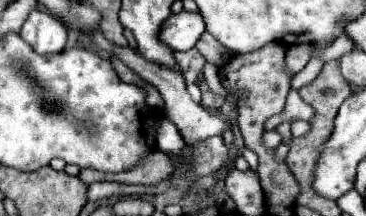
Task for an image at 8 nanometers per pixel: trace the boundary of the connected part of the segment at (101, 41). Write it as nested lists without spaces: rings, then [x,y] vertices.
[[[94,32],[92,42],[94,42],[98,48],[102,48],[102,50],[106,50],[106,52],[118,56],[120,60],[124,60],[124,64],[128,64],[136,74],[140,74],[144,80],[148,80],[150,84],[154,84],[154,86],[160,90],[160,94],[162,94],[162,98],[164,98],[164,114],[166,114],[166,118],[168,118],[172,124],[176,124],[176,128],[178,128],[178,132],[182,134],[182,138],[186,140],[186,144],[194,146],[194,144],[198,144],[198,142],[204,142],[204,140],[210,138],[210,136],[221,135],[222,132],[224,132],[226,122],[224,122],[222,118],[218,118],[216,114],[210,114],[208,110],[204,110],[198,102],[194,102],[194,100],[190,98],[190,94],[186,92],[186,86],[184,86],[182,72],[180,72],[176,66],[168,66],[168,68],[166,68],[164,64],[146,60],[138,50],[132,50],[132,48],[128,48],[128,46],[126,46],[126,48],[112,46],[100,32]]]

